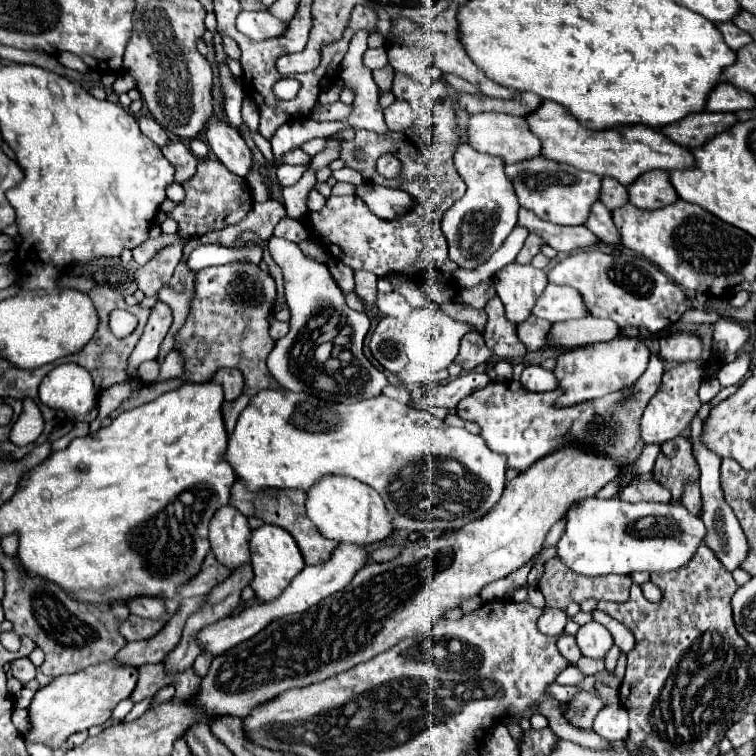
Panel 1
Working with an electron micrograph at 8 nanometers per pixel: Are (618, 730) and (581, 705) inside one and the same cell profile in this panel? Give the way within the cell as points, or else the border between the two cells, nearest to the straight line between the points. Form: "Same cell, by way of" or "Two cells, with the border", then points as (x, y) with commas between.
Two cells, with the border (593, 729), (595, 715), (598, 715), (598, 712), (602, 710), (603, 707), (605, 707), (605, 703), (601, 699), (601, 696), (594, 690)

